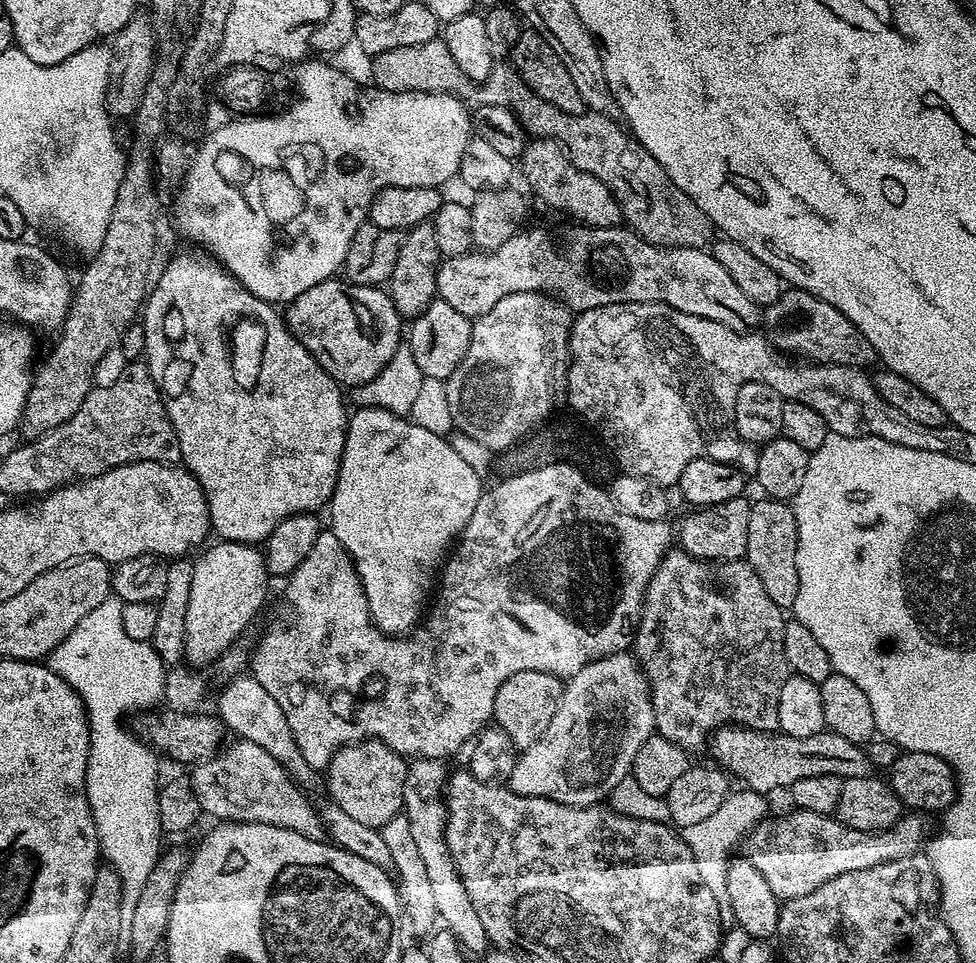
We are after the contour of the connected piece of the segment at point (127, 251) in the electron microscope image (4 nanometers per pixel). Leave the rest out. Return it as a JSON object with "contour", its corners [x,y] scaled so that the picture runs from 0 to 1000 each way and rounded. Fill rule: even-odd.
{"contour":[[[157,155],[132,157],[109,247],[91,269],[94,271],[83,285],[82,296],[81,293],[77,296],[76,310],[60,346],[61,354],[54,359],[42,384],[40,381],[36,387],[23,429],[23,449],[25,444],[29,452],[26,454],[46,453],[80,430],[84,417],[88,417],[94,408],[98,381],[122,355],[127,340],[138,328],[140,331],[144,327],[158,295],[160,269],[164,266],[164,244],[168,241],[168,216],[164,213],[163,201],[158,190]]]}

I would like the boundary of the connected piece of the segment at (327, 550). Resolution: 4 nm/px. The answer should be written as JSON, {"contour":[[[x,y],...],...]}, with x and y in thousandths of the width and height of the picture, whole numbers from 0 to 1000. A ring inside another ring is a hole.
{"contour":[[[585,482],[555,484],[555,488],[516,494],[513,499],[513,503],[506,504],[501,511],[500,508],[493,510],[490,525],[486,525],[486,534],[482,534],[482,542],[471,553],[465,572],[458,578],[450,595],[449,614],[446,616],[447,628],[444,629],[443,637],[441,631],[436,643],[421,658],[399,660],[381,645],[377,622],[369,598],[365,595],[365,585],[338,550],[328,551],[326,563],[322,563],[318,575],[314,575],[314,580],[309,583],[309,588],[305,588],[305,592],[301,592],[299,597],[294,599],[299,652],[293,645],[287,644],[272,654],[270,661],[263,667],[262,674],[258,677],[256,698],[288,733],[300,766],[305,773],[305,779],[309,781],[318,796],[325,800],[335,799],[340,785],[349,775],[382,766],[390,768],[415,787],[455,789],[465,784],[475,772],[476,776],[504,748],[506,725],[510,725],[510,717],[514,708],[518,708],[518,704],[539,696],[563,698],[581,704],[592,700],[592,696],[596,696],[605,687],[627,681],[630,677],[638,677],[649,668],[652,652],[656,648],[656,636],[660,631],[664,605],[681,573],[685,572],[688,565],[684,564],[688,561],[690,564],[691,561],[691,548],[684,545],[685,541],[650,538],[650,534],[641,534],[631,525],[620,508],[619,511],[615,508],[618,506],[614,502],[603,498],[593,486],[587,486]]]}

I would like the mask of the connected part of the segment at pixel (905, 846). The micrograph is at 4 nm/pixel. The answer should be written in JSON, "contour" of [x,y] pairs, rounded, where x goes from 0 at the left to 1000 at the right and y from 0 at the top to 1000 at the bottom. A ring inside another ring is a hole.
{"contour":[[[819,841],[796,850],[788,850],[769,865],[770,882],[764,893],[780,906],[789,924],[793,924],[795,934],[800,937],[822,933],[822,928],[838,924],[838,920],[850,916],[850,912],[859,912],[859,908],[871,908],[871,903],[891,903],[891,899],[904,899],[920,891],[938,889],[948,875],[948,848],[943,845],[923,846],[915,860],[908,860],[905,864],[875,862],[851,846]]]}

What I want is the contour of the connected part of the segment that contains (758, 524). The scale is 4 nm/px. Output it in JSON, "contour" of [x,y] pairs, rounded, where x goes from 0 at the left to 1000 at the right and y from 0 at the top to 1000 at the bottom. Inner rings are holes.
{"contour":[[[784,515],[778,518],[769,522],[765,571],[762,577],[780,601],[789,623],[797,630],[807,633],[818,619],[817,538],[808,522]]]}

